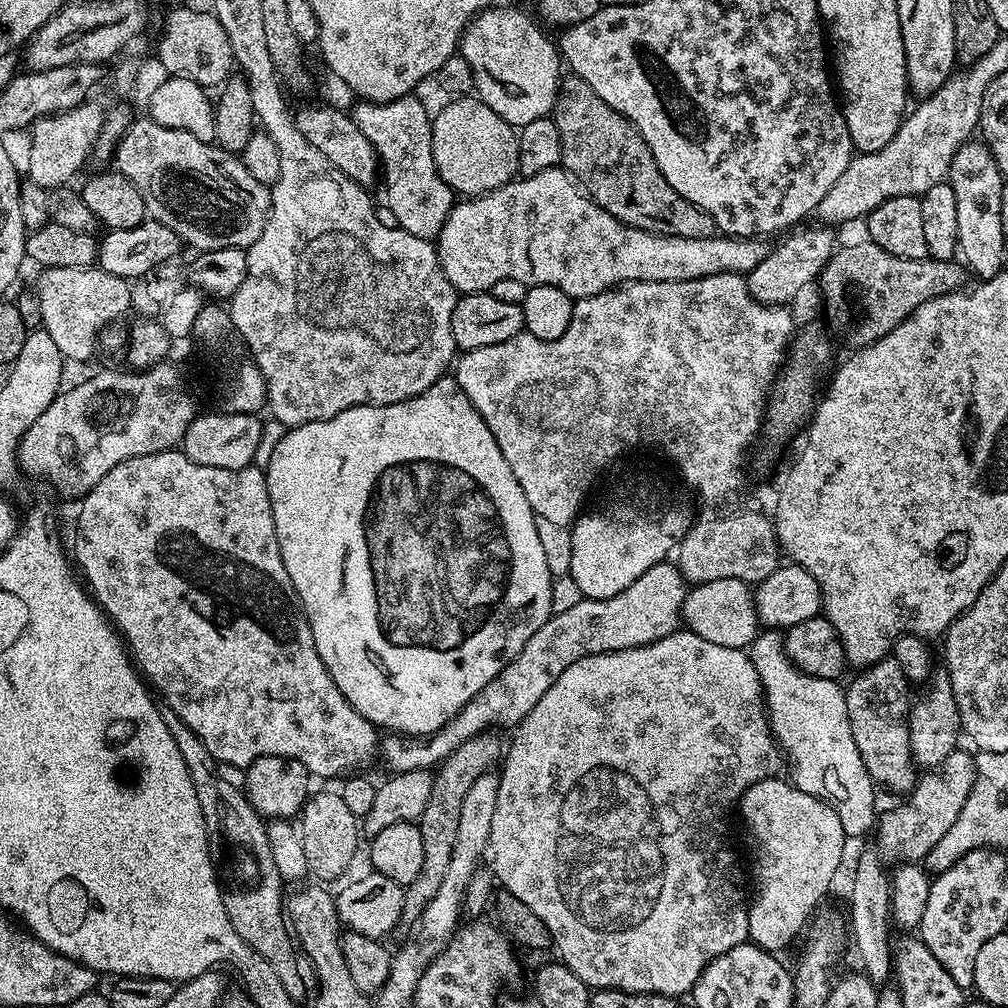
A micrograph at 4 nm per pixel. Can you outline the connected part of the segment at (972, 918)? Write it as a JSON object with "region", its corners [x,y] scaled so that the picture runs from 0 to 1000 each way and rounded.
{"region":[[[937,901],[934,905],[922,903],[913,912],[911,931],[935,954],[935,962],[950,974],[950,978],[957,982],[964,980],[966,974],[966,953],[976,936],[982,935],[994,924],[992,913],[984,905],[955,905],[952,901]]]}

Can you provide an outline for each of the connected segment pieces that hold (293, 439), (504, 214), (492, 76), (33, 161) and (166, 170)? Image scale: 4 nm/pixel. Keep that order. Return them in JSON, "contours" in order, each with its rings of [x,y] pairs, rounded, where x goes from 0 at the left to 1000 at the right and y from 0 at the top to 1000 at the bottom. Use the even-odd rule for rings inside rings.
{"contours":[[[[441,371],[432,377],[419,391],[406,397],[391,399],[383,403],[371,403],[370,401],[351,403],[347,407],[339,407],[339,411],[331,411],[331,415],[298,421],[295,425],[286,425],[280,438],[276,438],[276,442],[272,442],[272,450],[264,465],[266,489],[272,506],[272,522],[276,530],[280,558],[284,562],[284,569],[288,569],[288,577],[292,577],[292,585],[296,589],[299,601],[302,602],[302,608],[308,617],[308,625],[312,629],[312,641],[315,641],[315,649],[319,653],[327,673],[331,673],[331,677],[335,681],[335,685],[339,685],[343,696],[347,696],[347,700],[351,700],[351,704],[355,704],[355,708],[359,708],[359,712],[363,712],[368,718],[373,719],[374,723],[410,732],[425,730],[428,726],[435,725],[446,712],[450,712],[450,708],[454,708],[454,704],[458,704],[458,700],[462,700],[462,696],[466,696],[466,692],[470,692],[470,688],[474,688],[474,685],[478,685],[478,681],[486,678],[497,667],[501,658],[510,654],[522,641],[522,637],[526,637],[526,633],[530,633],[530,629],[534,629],[534,625],[544,616],[545,611],[549,610],[547,583],[550,572],[543,564],[541,549],[538,547],[537,539],[534,538],[533,527],[530,524],[532,509],[528,507],[526,498],[522,498],[522,490],[518,490],[518,482],[514,482],[514,474],[510,474],[510,466],[506,466],[502,454],[498,454],[498,446],[494,446],[494,438],[490,438],[490,431],[486,431],[486,423],[482,423],[482,419],[476,414],[474,407],[470,407],[466,395],[462,395],[460,389],[452,389],[453,382],[454,379],[451,375]]],[[[556,165],[538,169],[529,175],[509,177],[504,183],[480,194],[457,197],[442,216],[431,241],[438,268],[444,279],[452,285],[453,291],[482,290],[498,276],[514,276],[514,280],[525,284],[554,284],[554,288],[568,296],[588,294],[628,278],[669,280],[717,270],[741,272],[764,249],[763,243],[758,243],[761,241],[754,236],[741,238],[735,234],[717,232],[704,236],[673,236],[655,234],[651,230],[633,228],[618,222],[589,201],[583,191]]],[[[491,6],[481,9],[480,12],[474,12],[460,29],[460,35],[456,37],[454,52],[462,58],[468,70],[468,86],[471,94],[479,103],[486,105],[490,113],[494,113],[503,123],[509,125],[519,125],[539,115],[547,116],[558,78],[558,57],[553,45],[549,37],[547,40],[539,32],[541,29],[531,19],[529,20],[512,8]]],[[[88,97],[76,107],[53,115],[42,115],[33,121],[30,124],[32,144],[28,147],[27,178],[49,188],[70,184],[75,170],[92,154],[104,112],[104,105],[99,104],[95,97]]],[[[148,117],[132,118],[115,145],[114,161],[114,170],[129,177],[129,181],[133,181],[133,188],[141,192],[144,211],[150,217],[161,220],[161,224],[169,224],[169,228],[173,228],[186,245],[188,242],[194,246],[195,251],[221,246],[244,248],[258,235],[262,221],[266,219],[267,184],[250,176],[237,154],[225,151],[215,142],[198,141],[185,129],[167,128]]]]}

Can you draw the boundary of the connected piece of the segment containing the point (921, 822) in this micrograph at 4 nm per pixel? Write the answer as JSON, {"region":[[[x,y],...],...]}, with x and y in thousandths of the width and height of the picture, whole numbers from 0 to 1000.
{"region":[[[949,744],[943,746],[929,762],[918,765],[903,789],[893,796],[889,803],[876,807],[872,811],[867,830],[867,841],[877,855],[913,855],[920,850],[931,834],[938,828],[938,823],[946,819],[958,792],[968,775],[968,756],[965,747]]]}

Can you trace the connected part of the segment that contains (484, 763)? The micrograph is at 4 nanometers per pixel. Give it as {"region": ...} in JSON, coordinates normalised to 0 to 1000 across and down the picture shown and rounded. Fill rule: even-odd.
{"region":[[[483,725],[477,729],[472,729],[470,732],[466,732],[454,744],[448,745],[443,753],[437,756],[429,771],[427,793],[423,796],[423,801],[415,814],[416,826],[419,829],[419,839],[421,840],[421,855],[415,870],[411,871],[410,875],[401,881],[400,907],[398,909],[398,916],[400,918],[412,918],[416,914],[419,903],[423,901],[428,891],[431,891],[431,888],[435,887],[435,882],[438,879],[438,872],[441,871],[442,864],[444,864],[446,859],[450,834],[454,829],[455,809],[458,808],[458,795],[462,792],[462,787],[466,784],[466,781],[477,771],[477,768],[489,763],[497,755],[500,738],[492,730],[495,729]]]}

